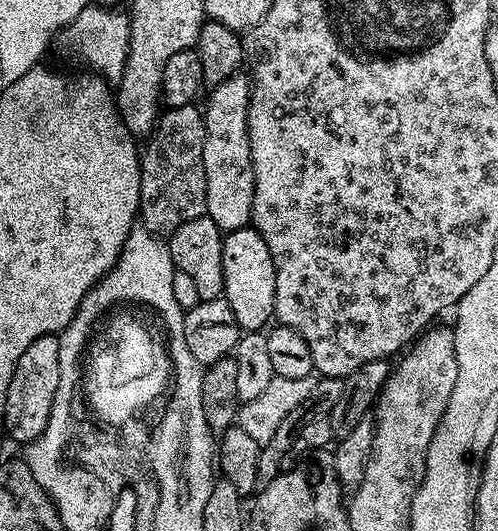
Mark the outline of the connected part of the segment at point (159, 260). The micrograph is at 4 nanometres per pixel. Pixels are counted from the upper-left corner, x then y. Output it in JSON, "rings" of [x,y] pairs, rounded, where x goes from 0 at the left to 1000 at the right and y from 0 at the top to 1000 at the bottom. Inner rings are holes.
{"rings":[[[277,422],[263,431],[261,441],[253,446],[253,458],[247,460],[245,471],[237,476],[237,490],[231,493],[227,505],[217,510],[207,524],[197,525],[197,533],[191,535],[187,546],[177,548],[165,561],[165,571],[157,574],[157,584],[149,589],[149,599],[137,608],[131,621],[122,623],[116,646],[120,648],[120,723],[145,723],[149,716],[149,678],[153,678],[153,667],[165,652],[165,640],[173,633],[173,621],[177,621],[177,610],[181,606],[209,606],[209,603],[221,603],[229,599],[229,591],[249,591],[241,584],[233,584],[233,573],[229,565],[233,561],[281,561],[281,565],[297,565],[297,569],[309,569],[313,576],[321,576],[329,588],[333,588],[333,603],[341,610],[341,621],[345,621],[345,637],[353,637],[345,644],[345,659],[349,659],[349,674],[353,674],[353,685],[369,697],[386,697],[386,704],[394,701],[406,701],[408,691],[398,687],[398,682],[386,670],[386,663],[378,663],[378,648],[369,648],[369,618],[365,616],[365,593],[367,584],[353,573],[353,557],[345,557],[345,520],[349,518],[349,493],[341,486],[339,461],[319,443],[307,441],[301,433],[295,433],[291,426]]]}

